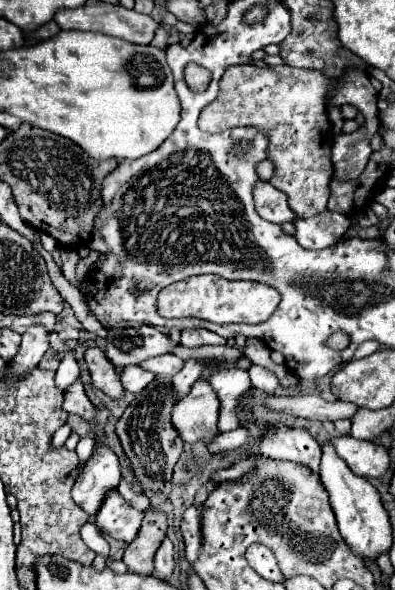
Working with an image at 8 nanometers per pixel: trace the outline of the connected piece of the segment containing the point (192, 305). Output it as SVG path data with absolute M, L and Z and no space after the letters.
M193 275L171 283L159 293L159 315L163 317L199 317L205 321L247 321L263 323L271 317L281 301L281 293L257 281L225 281L219 275Z

